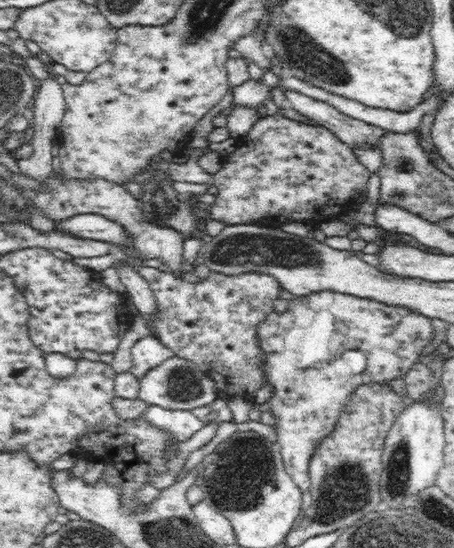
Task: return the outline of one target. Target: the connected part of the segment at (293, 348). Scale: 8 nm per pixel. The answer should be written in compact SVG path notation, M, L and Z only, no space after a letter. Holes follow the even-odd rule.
M331 291L313 292L309 295L295 296L289 301L285 313L269 313L264 325L256 331L258 346L264 353L262 369L265 370L267 384L273 390L268 399L269 411L275 417L272 427L276 435L276 447L279 451L284 470L292 477L299 489L309 491L309 459L321 439L325 439L335 429L337 419L351 399L353 392L362 384L389 384L395 378L405 378L412 365L421 361L421 353L433 345L434 330L429 318L405 307L386 305L373 299L355 297L346 293ZM357 349L368 358L365 371L349 376L341 373L337 359L349 351Z

